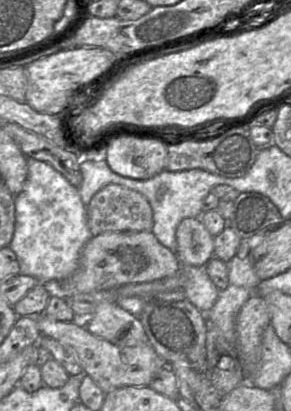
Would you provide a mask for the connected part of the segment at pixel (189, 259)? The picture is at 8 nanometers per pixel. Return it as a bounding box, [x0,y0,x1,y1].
[177,218,214,266]

